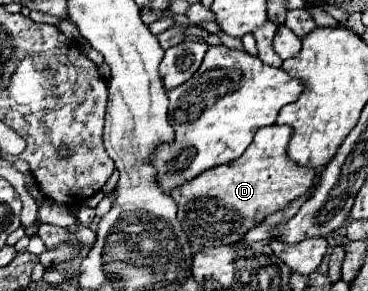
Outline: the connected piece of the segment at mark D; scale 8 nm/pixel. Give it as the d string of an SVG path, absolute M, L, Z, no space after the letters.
M288 125L262 127L256 131L254 141L242 157L220 167L212 167L192 181L172 189L170 195L178 203L178 221L192 243L200 247L232 245L268 215L308 193L316 171L302 169L286 157L290 137L292 129L288 129Z

